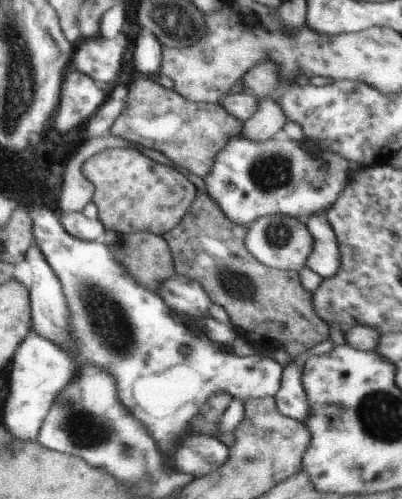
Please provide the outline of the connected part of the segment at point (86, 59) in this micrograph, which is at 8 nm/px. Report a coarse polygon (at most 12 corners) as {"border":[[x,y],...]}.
{"border":[[102,34],[76,46],[73,67],[108,90],[124,70],[128,38]]}

